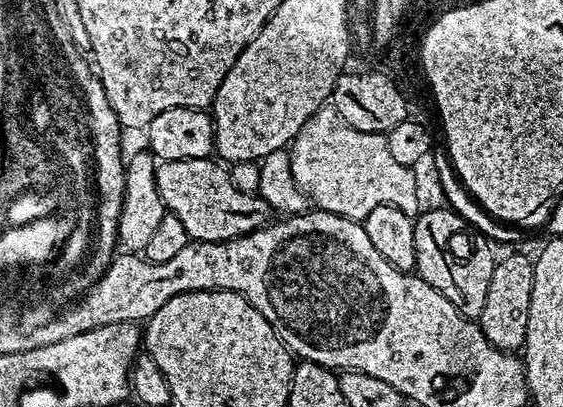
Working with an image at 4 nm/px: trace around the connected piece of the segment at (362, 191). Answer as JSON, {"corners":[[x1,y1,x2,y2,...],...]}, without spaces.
{"corners":[[332,106,320,108,314,116,299,130,293,139,289,152,291,174,295,177,302,193,310,192,318,209,334,212,346,216,348,220,363,222,375,206,395,206,403,210,403,214,411,217,418,215,422,207,421,200,417,197,417,180,413,168,399,166,395,158,391,158,391,150,387,150,387,142,380,132,364,132,347,126,339,118,339,114]]}

